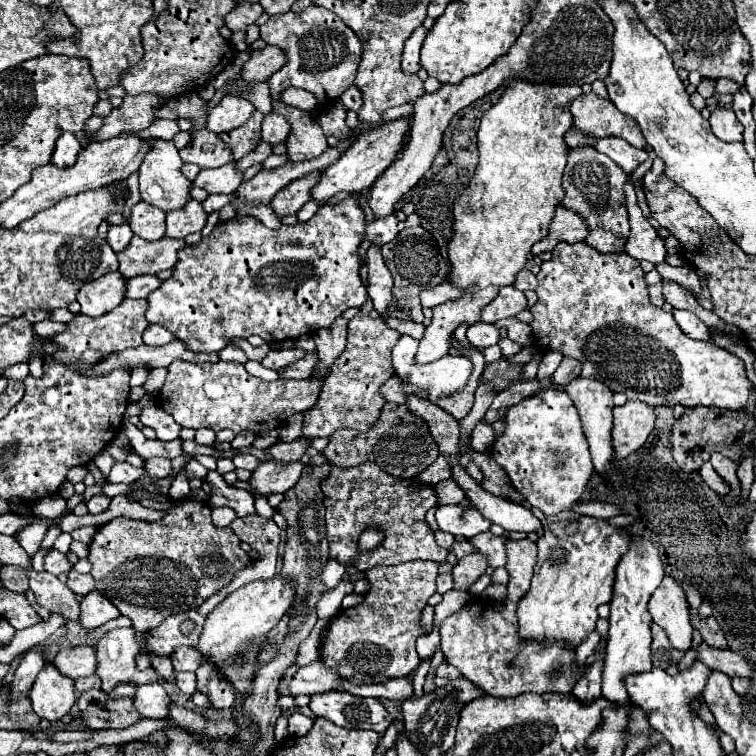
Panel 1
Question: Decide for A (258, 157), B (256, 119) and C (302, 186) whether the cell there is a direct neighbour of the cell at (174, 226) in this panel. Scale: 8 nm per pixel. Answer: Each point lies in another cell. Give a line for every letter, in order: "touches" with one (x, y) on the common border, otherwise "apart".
A: apart
B: apart
C: apart

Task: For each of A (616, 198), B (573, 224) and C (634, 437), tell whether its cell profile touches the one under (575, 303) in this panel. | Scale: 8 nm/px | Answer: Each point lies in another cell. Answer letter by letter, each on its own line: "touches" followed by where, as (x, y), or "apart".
A: touches (600, 251)
B: touches (566, 242)
C: touches (642, 402)

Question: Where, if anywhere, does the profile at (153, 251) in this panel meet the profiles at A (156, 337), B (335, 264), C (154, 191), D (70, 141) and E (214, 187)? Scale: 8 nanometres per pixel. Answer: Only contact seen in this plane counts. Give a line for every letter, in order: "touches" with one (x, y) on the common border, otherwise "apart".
A: apart
B: touches (177, 257)
C: apart
D: apart
E: apart

